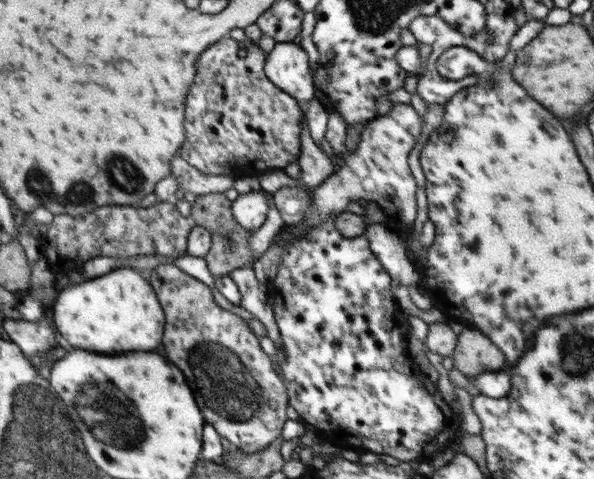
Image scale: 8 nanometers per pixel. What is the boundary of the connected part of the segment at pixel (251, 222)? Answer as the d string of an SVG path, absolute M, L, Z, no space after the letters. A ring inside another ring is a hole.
M263 189L240 193L238 198L231 202L232 214L236 222L243 228L256 231L266 221L266 214L270 211L268 194Z

